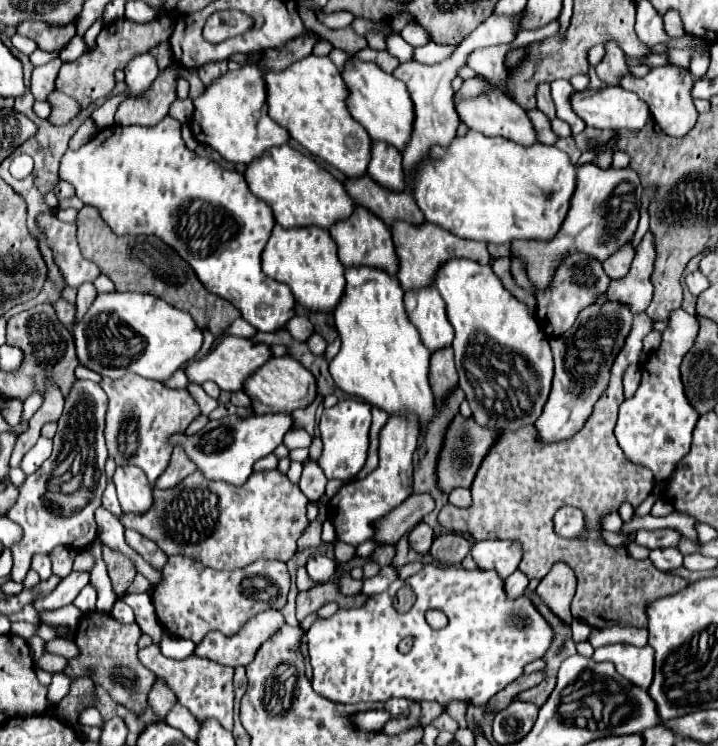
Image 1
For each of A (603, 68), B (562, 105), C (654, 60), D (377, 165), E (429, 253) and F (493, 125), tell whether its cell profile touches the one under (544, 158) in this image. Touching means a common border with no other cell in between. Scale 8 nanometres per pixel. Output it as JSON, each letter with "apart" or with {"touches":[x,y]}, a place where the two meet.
{"A":"apart","B":"apart","C":"apart","D":{"touches":[404,182]},"E":{"touches":[457,235]},"F":{"touches":[502,137]}}

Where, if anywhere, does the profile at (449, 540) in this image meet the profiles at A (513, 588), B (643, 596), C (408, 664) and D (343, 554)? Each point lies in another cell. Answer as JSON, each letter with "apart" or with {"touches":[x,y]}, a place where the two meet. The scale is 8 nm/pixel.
{"A":"apart","B":{"touches":[461,534]},"C":{"touches":[444,564]},"D":"apart"}

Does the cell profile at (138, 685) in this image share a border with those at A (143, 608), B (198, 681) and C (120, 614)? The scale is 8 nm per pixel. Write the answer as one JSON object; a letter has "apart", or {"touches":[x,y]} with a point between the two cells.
{"A":{"touches":[139,627]},"B":{"touches":[144,665]},"C":{"touches":[120,621]}}

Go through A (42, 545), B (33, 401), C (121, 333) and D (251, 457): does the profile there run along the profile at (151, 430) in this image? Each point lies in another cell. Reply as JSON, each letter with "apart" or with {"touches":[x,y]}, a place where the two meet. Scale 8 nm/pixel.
{"A":{"touches":[105,418]},"B":"apart","C":{"touches":[132,373]},"D":{"touches":[170,440]}}

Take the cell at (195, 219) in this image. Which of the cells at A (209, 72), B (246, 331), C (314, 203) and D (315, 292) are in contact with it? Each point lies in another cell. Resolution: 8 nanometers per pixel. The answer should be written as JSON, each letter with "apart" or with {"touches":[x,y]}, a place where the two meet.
{"A":"apart","B":{"touches":[250,323]},"C":{"touches":[258,198]},"D":{"touches":[272,277]}}

